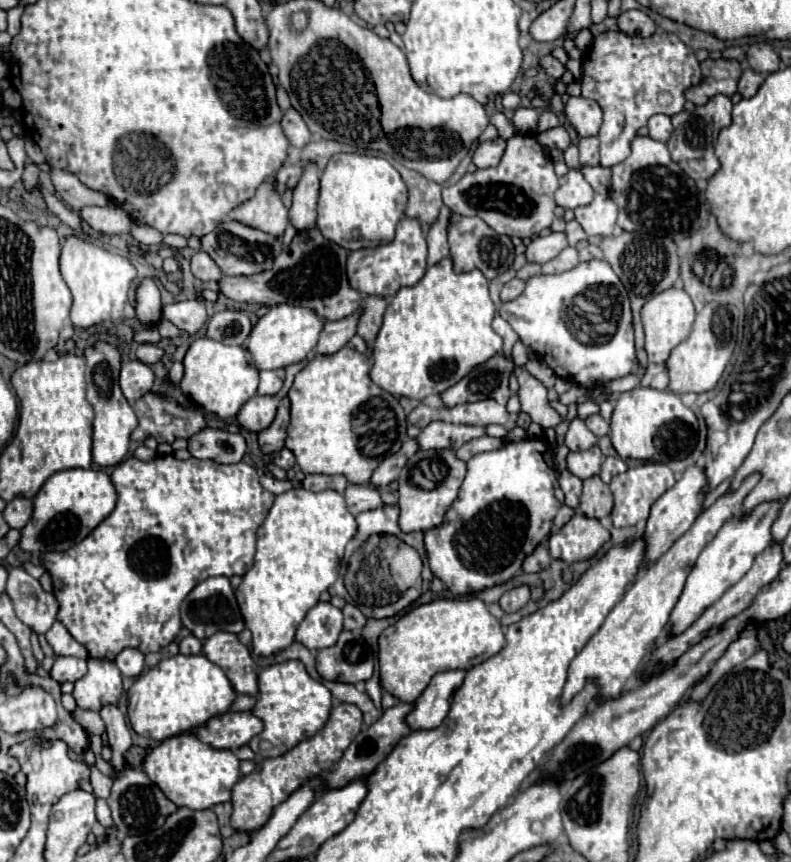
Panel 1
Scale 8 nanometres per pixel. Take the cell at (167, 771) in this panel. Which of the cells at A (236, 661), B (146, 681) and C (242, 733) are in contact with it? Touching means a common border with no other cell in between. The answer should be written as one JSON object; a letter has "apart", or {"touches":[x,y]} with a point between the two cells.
{"A":"apart","B":{"touches":[173,736]},"C":{"touches":[210,744]}}

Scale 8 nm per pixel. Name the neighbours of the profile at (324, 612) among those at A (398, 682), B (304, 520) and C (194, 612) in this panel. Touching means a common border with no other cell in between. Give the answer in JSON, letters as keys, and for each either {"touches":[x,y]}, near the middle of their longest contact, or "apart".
{"A":"apart","B":{"touches":[303,618]},"C":"apart"}

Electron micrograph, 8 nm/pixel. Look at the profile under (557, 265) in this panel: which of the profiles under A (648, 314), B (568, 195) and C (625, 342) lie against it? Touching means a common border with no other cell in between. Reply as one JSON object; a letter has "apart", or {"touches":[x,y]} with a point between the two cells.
{"A":"apart","B":"apart","C":{"touches":[561,272]}}

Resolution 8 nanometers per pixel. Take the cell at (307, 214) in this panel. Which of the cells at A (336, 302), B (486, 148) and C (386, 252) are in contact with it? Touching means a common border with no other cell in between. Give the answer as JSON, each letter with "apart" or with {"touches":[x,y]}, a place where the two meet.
{"A":{"touches":[307,229]},"B":"apart","C":"apart"}

